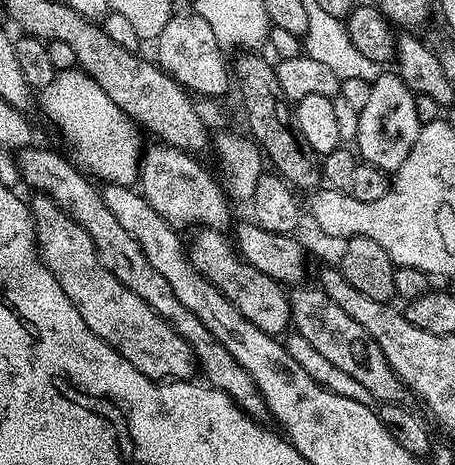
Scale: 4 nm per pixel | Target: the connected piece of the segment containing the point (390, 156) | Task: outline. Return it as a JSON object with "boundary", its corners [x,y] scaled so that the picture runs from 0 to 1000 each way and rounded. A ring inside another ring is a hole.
{"boundary":[[[837,157],[815,176],[818,189],[804,234],[791,239],[778,316],[785,316],[780,323],[798,348],[842,368],[868,372],[884,355],[884,346],[901,338],[901,320],[910,320],[910,303],[927,269],[919,260],[919,243],[910,243],[914,204],[886,178],[877,159],[859,159]]]}

